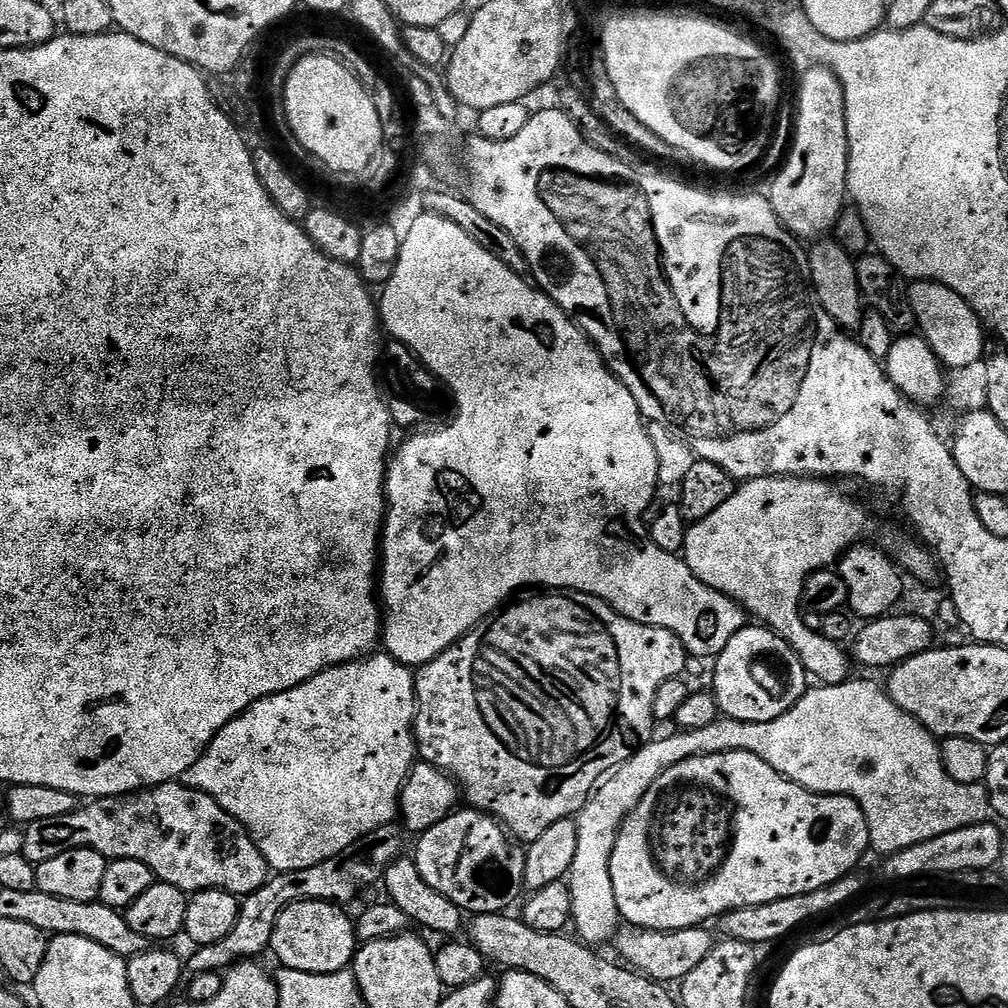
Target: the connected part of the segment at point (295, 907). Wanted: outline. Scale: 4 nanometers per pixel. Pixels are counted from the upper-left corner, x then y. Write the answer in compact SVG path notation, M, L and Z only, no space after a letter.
M299 900L291 904L278 918L272 935L271 955L276 955L283 967L302 970L306 974L334 974L345 971L355 961L358 951L358 937L353 917L348 917L343 907L326 900Z

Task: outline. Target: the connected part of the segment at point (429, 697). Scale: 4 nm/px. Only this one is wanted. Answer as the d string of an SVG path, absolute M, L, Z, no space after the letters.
M540 590L537 593L537 596L524 594L505 603L488 619L465 634L453 648L448 648L415 673L418 701L415 730L419 759L447 772L457 785L462 786L463 799L465 796L475 811L487 812L489 816L496 817L520 842L534 841L546 834L546 830L550 830L554 822L575 817L588 804L588 799L601 781L626 763L636 753L637 748L653 739L652 731L658 727L654 714L654 698L658 698L659 687L664 682L683 677L684 667L690 661L689 653L684 650L684 643L670 630L639 624L630 618L619 616L610 605L590 594L567 590Z

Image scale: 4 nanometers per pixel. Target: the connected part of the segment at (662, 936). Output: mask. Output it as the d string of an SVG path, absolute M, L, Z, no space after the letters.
M697 926L684 928L682 931L656 932L640 928L621 929L614 940L619 952L633 969L640 971L649 979L657 983L671 984L670 982L683 981L683 978L694 967L706 958L708 953L716 945L715 935L708 931L707 927Z

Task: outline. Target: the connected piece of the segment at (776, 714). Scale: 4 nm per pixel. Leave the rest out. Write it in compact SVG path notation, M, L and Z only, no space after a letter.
M745 626L726 642L726 646L715 657L716 673L712 676L711 691L714 693L721 713L729 720L740 722L770 722L777 720L796 705L810 687L810 677L804 671L804 663L800 655L792 648L784 637L778 635L767 626Z

